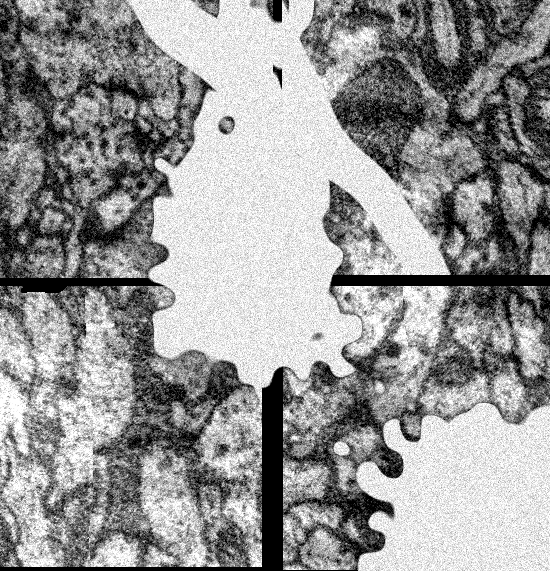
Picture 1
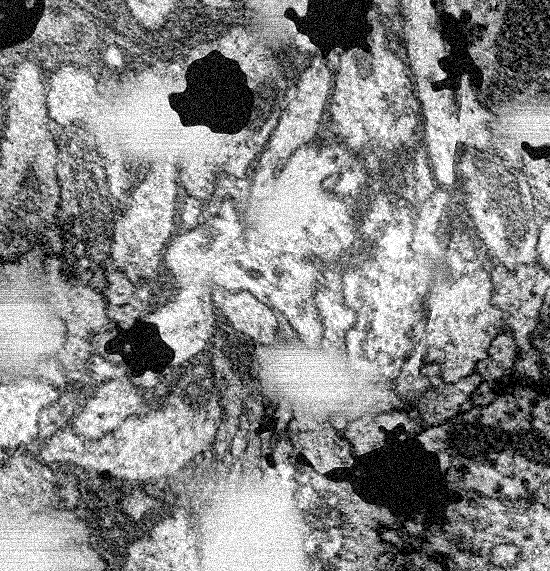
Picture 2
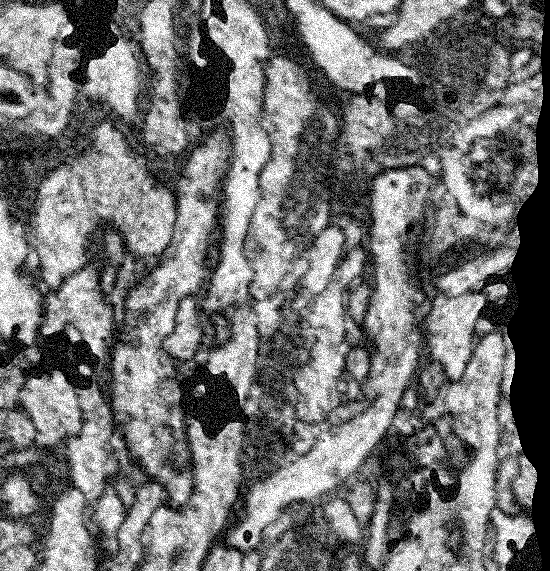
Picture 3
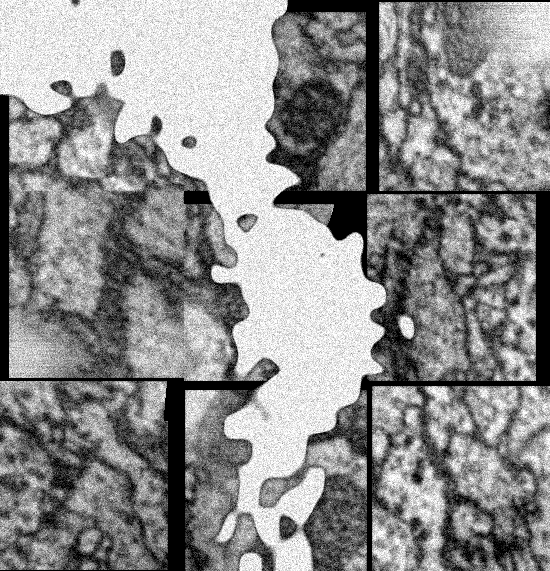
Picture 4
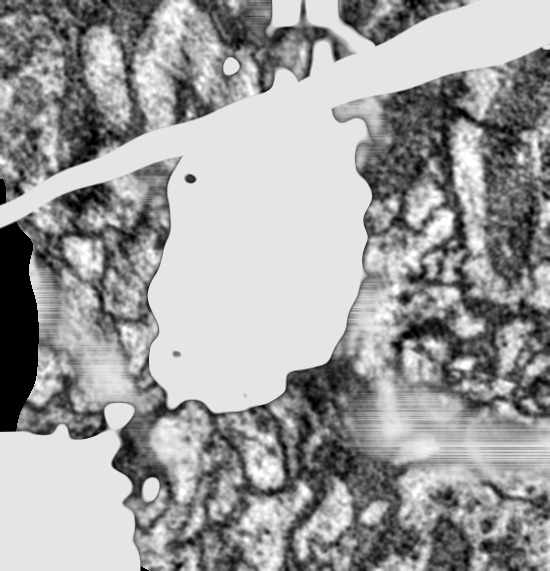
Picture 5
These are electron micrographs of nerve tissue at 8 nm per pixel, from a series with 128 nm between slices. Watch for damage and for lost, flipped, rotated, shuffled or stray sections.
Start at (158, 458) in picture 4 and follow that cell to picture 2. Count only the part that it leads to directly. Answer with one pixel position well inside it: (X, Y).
(439, 403)

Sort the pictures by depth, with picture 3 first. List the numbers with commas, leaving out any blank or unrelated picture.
3, 5, 2, 1, 4

